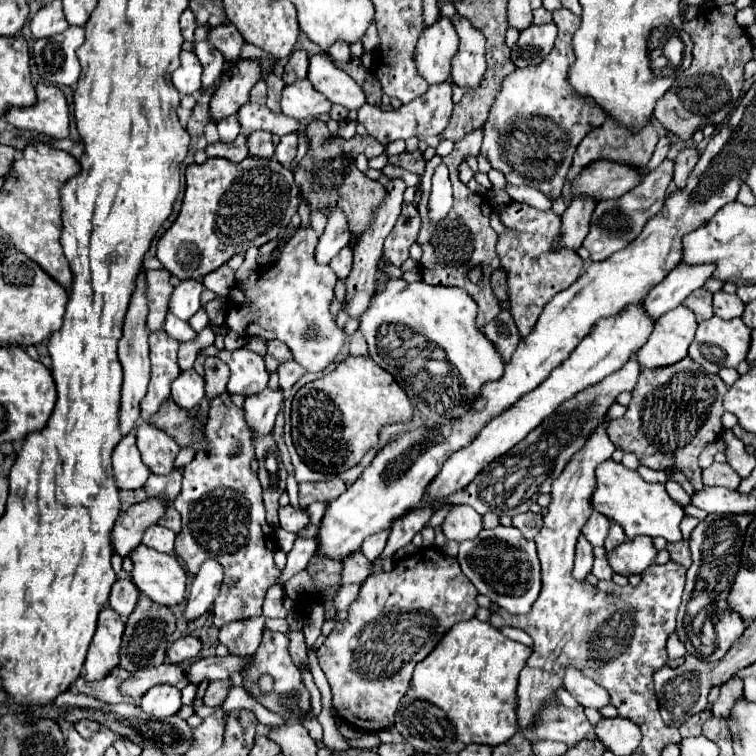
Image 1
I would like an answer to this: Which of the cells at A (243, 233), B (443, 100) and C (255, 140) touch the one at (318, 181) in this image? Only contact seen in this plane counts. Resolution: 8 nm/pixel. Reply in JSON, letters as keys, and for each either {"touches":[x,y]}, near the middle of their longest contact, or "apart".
{"A":{"touches":[295,184]},"B":{"touches":[376,139]},"C":"apart"}

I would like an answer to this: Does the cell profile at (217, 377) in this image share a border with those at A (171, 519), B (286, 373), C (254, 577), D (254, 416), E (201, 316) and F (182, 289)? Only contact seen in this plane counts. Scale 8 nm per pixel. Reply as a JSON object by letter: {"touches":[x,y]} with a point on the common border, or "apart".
{"A":"apart","B":"apart","C":{"touches":[218,393]},"D":"apart","E":"apart","F":"apart"}

